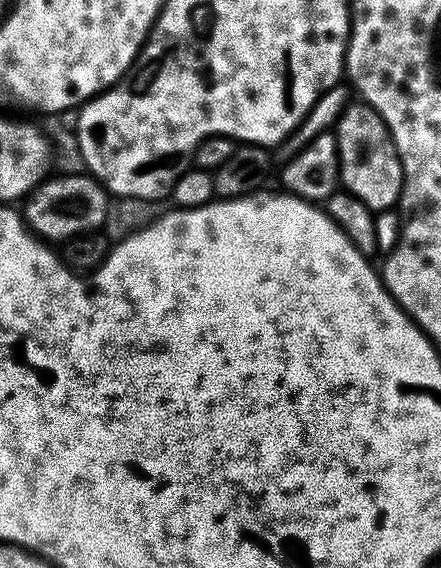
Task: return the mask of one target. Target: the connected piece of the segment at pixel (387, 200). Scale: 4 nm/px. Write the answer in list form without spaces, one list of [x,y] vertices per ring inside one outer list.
[[[364,104],[349,105],[334,129],[340,158],[340,179],[345,191],[366,202],[373,213],[393,209],[403,192],[404,172],[388,128],[376,112]]]

